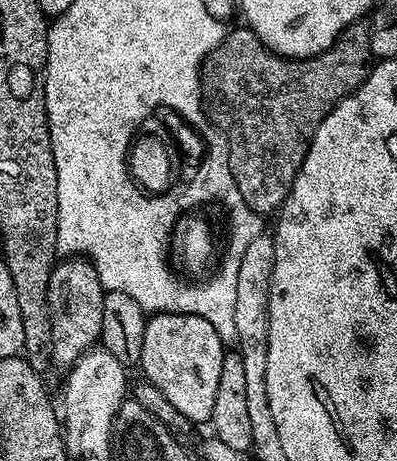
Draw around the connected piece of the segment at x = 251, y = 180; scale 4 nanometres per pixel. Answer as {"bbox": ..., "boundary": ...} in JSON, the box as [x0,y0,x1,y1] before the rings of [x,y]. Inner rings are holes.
{"bbox":[202,22,372,217],"boundary":[[[365,22],[350,23],[324,53],[307,59],[289,59],[268,49],[245,25],[231,30],[226,40],[202,64],[202,93],[206,114],[227,139],[228,162],[236,186],[252,209],[263,217],[273,216],[294,183],[296,173],[310,148],[312,137],[324,117],[344,96],[351,95],[369,75],[372,66],[370,33]]]}

